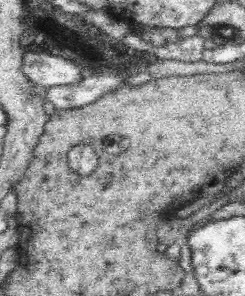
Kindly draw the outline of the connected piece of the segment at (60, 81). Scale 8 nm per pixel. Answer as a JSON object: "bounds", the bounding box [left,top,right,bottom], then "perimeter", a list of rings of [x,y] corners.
{"bounds":[21,52,82,87],"perimeter":[[[28,52],[22,59],[21,69],[25,77],[40,87],[72,86],[82,82],[82,68],[61,56],[46,52]]]}

